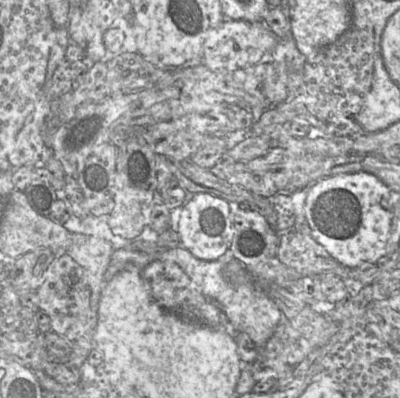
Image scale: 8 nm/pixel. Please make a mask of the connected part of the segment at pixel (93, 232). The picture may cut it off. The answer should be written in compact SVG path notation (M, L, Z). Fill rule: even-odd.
M72 213L72 216L64 226L71 233L80 233L105 239L111 242L115 250L124 248L134 241L114 235L108 225L108 216L93 216L90 214L80 219Z

